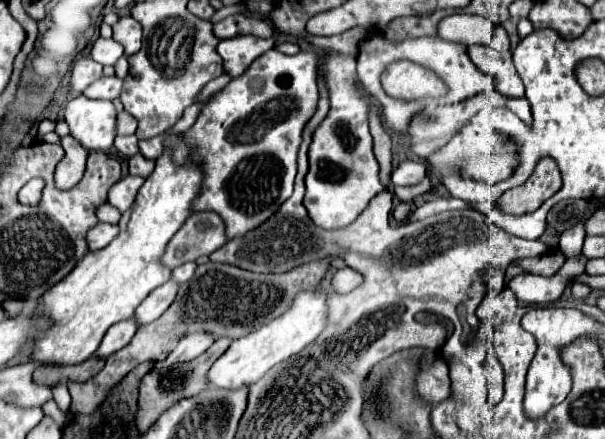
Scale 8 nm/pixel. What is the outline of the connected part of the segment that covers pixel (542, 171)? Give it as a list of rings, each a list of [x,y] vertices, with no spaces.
[[[546,157],[538,163],[536,171],[526,185],[520,185],[512,191],[506,191],[500,197],[500,209],[504,213],[530,213],[548,197],[552,197],[562,187],[562,177],[556,163]]]

